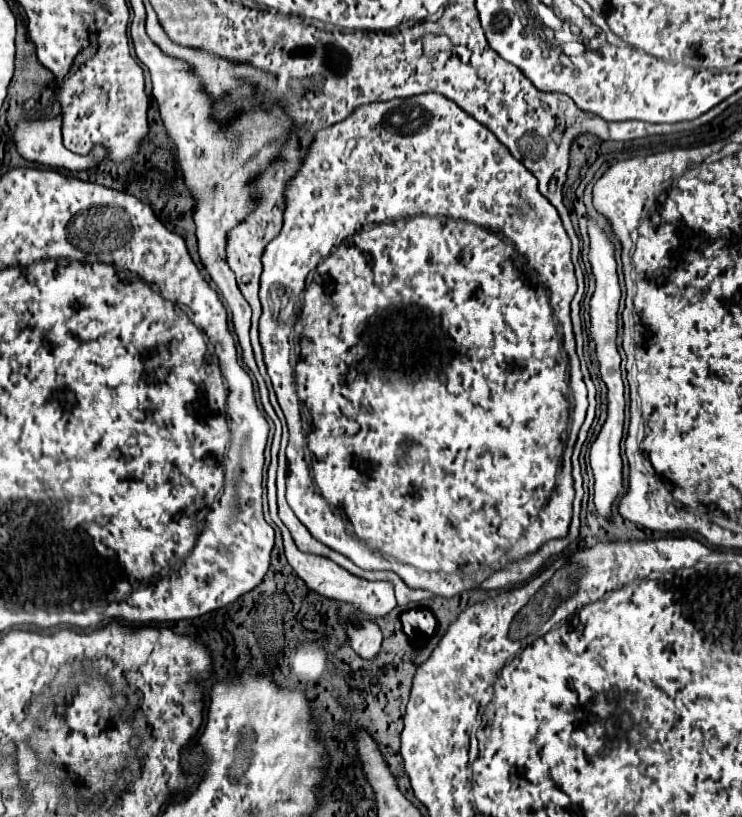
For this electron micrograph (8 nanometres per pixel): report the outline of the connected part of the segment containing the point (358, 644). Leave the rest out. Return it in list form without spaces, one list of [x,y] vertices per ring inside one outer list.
[[[360,620],[360,626],[352,626],[346,622],[346,634],[348,634],[348,644],[360,654],[362,658],[374,658],[380,652],[382,644],[382,632],[376,622],[372,620]]]

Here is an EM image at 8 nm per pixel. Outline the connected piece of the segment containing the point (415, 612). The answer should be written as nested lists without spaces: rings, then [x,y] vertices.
[[[426,608],[406,610],[404,614],[400,614],[400,622],[402,622],[402,630],[408,634],[410,642],[416,642],[416,644],[428,642],[438,626],[436,618]]]

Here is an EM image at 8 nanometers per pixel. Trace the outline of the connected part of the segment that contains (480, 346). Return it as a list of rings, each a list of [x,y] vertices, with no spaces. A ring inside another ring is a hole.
[[[420,94],[414,98],[398,98],[398,100],[388,100],[388,102],[374,102],[374,104],[366,104],[360,106],[358,110],[354,110],[354,114],[350,118],[346,118],[344,122],[338,122],[334,126],[328,126],[324,130],[320,130],[314,138],[314,144],[310,146],[310,152],[300,168],[300,172],[288,182],[286,188],[286,212],[284,212],[284,226],[282,232],[266,246],[266,252],[262,256],[262,264],[264,264],[264,272],[260,278],[259,299],[262,302],[262,318],[260,318],[260,344],[264,350],[264,362],[266,362],[266,370],[270,376],[274,392],[276,392],[277,400],[280,402],[280,408],[286,416],[288,430],[290,430],[290,442],[286,448],[286,456],[288,456],[288,490],[286,490],[286,498],[290,508],[294,510],[296,518],[310,530],[310,534],[324,542],[326,546],[342,552],[344,556],[348,556],[356,566],[364,568],[364,570],[394,570],[396,574],[400,574],[400,578],[410,586],[410,588],[422,588],[422,590],[430,590],[436,596],[444,596],[444,598],[452,598],[456,594],[460,594],[462,590],[470,590],[480,586],[480,582],[484,582],[488,576],[484,574],[482,568],[492,566],[494,562],[498,562],[508,550],[508,560],[522,560],[526,554],[532,554],[532,550],[538,550],[544,542],[552,540],[552,538],[562,538],[568,532],[570,526],[570,518],[572,518],[572,500],[574,500],[574,480],[572,480],[572,466],[570,466],[570,458],[564,456],[564,444],[566,444],[566,430],[568,436],[576,436],[584,418],[586,418],[586,408],[588,408],[588,398],[586,398],[586,384],[582,380],[582,372],[580,372],[580,360],[576,352],[576,342],[573,333],[573,327],[570,317],[570,303],[576,294],[576,276],[574,276],[574,264],[570,260],[570,238],[562,226],[562,220],[558,216],[558,212],[554,210],[554,206],[550,206],[550,202],[538,192],[538,180],[530,174],[530,170],[526,170],[512,154],[510,150],[478,120],[474,120],[470,114],[466,114],[456,102],[448,100],[442,94]],[[316,270],[316,276],[312,278],[312,282],[306,286],[306,278],[308,274]],[[306,288],[304,300],[302,300],[302,292]],[[272,292],[290,292],[294,296],[294,300],[302,300],[302,310],[298,314],[296,326],[294,326],[294,334],[292,334],[292,326],[288,326],[286,322],[280,322],[274,318],[272,312],[272,302],[270,296]],[[400,304],[402,304],[402,342],[400,342]],[[430,320],[432,320],[432,354],[430,354]],[[290,336],[292,336],[292,344],[294,344],[294,358],[296,358],[296,366],[292,368],[290,364]],[[306,450],[312,452],[312,462],[306,460]],[[346,524],[352,524],[354,530],[348,530]],[[458,568],[466,568],[464,574],[472,574],[474,576],[464,576],[464,574],[456,574]]]

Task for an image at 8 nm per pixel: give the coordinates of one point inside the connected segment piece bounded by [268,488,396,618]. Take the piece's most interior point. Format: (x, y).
(321, 574)

